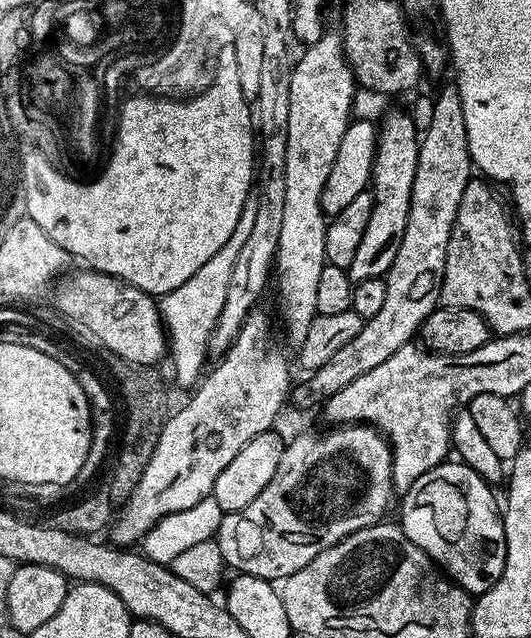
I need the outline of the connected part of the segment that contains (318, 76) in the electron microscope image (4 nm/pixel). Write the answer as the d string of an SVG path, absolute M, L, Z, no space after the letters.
M329 30L322 31L319 42L308 45L304 49L305 53L302 56L296 57L293 73L291 74L291 107L287 114L287 158L285 159L285 177L283 178L284 187L284 211L283 211L283 227L280 229L280 237L277 248L277 255L275 257L275 282L277 278L277 304L281 307L281 316L285 319L285 324L289 327L289 340L293 346L300 346L303 338L307 338L307 329L311 326L311 322L317 315L317 307L315 306L315 297L317 296L317 289L319 277L323 266L327 262L325 259L325 251L327 250L327 230L329 225L323 206L321 205L321 195L323 194L323 186L327 183L327 174L331 174L331 165L335 163L335 154L339 154L339 142L343 142L343 134L347 134L347 126L354 119L353 113L353 99L359 93L359 85L353 79L353 67L349 64L349 59L345 56L345 45L341 43L340 31Z

